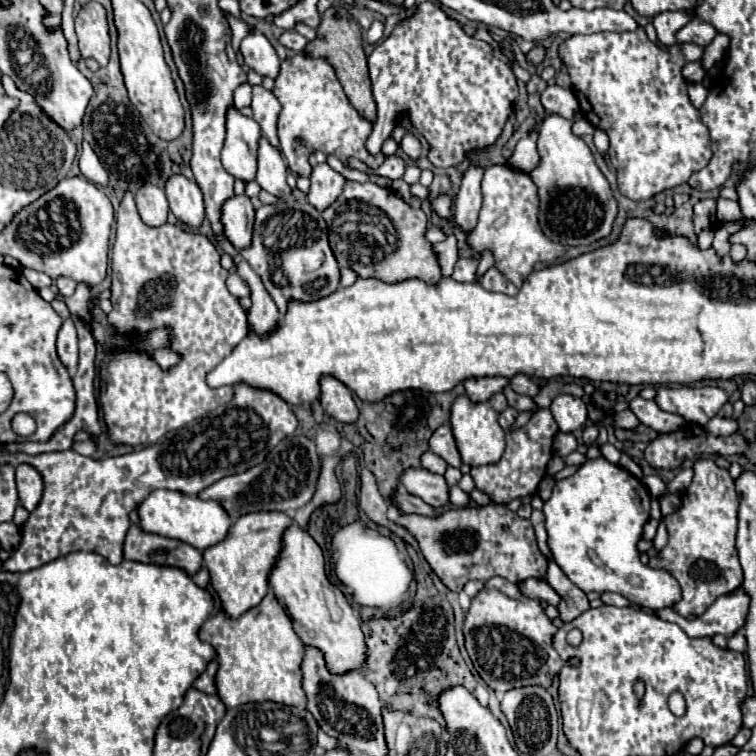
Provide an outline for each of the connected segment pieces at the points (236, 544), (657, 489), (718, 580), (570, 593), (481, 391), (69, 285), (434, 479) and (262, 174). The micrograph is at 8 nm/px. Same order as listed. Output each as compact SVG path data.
M250 512L234 522L226 540L204 552L204 562L210 570L212 586L218 592L222 608L230 618L238 618L240 614L258 606L258 602L262 602L266 596L270 588L268 576L282 550L284 530L292 524L294 518L290 518L286 512Z
M646 476L642 482L648 486L648 490L650 490L650 494L652 494L654 498L662 496L664 490L666 490L666 484L660 480L660 476Z
M700 458L694 464L694 480L682 496L682 506L666 516L668 544L660 556L650 558L649 566L670 570L682 586L682 602L674 610L682 616L700 616L708 606L724 594L742 586L742 566L734 546L738 528L738 494L728 470L718 468L712 460Z
M556 562L548 564L548 572L546 572L546 582L558 592L560 596L560 604L556 606L560 612L560 620L562 622L572 622L574 618L578 618L584 610L590 608L588 598L582 590L578 590L578 586L574 586L560 570L560 566Z
M494 376L494 378L468 378L464 380L464 388L466 388L466 396L472 402L486 402L492 394L500 392L502 386L508 384L508 378L502 376Z
M60 276L54 284L58 286L58 292L64 294L64 296L72 296L74 290L76 290L76 282L74 282L72 278L64 278L64 276Z
M406 468L400 474L400 484L434 508L448 504L448 484L440 474L430 474L424 468Z
M262 138L260 142L260 150L258 150L258 174L256 174L256 182L270 194L274 194L278 200L286 202L292 200L292 188L286 184L286 176L288 176L288 166L282 160L282 154L278 148L270 146L266 142L266 138Z

